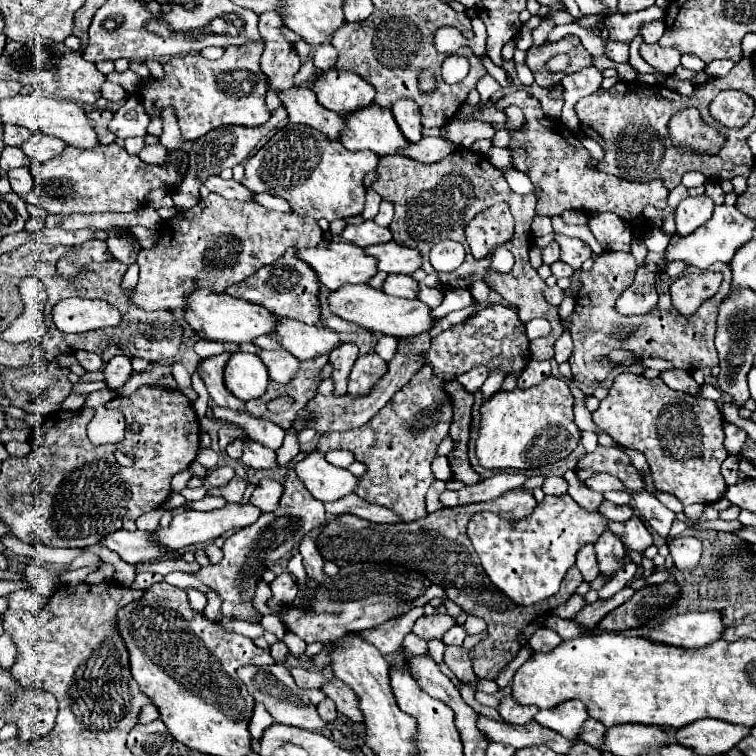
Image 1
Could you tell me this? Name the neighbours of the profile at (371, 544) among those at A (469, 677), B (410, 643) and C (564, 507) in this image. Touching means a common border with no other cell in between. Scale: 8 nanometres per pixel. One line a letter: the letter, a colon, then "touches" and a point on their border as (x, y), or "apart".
A: touches (472, 664)
B: apart
C: touches (477, 555)

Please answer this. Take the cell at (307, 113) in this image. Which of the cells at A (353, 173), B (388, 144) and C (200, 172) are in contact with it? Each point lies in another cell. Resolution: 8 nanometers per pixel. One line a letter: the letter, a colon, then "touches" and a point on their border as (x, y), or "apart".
A: touches (315, 129)
B: touches (344, 128)
C: touches (285, 108)

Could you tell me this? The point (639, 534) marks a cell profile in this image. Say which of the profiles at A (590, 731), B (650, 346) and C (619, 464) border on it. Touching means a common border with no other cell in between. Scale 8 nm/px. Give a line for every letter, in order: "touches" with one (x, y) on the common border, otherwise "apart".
A: apart
B: apart
C: apart

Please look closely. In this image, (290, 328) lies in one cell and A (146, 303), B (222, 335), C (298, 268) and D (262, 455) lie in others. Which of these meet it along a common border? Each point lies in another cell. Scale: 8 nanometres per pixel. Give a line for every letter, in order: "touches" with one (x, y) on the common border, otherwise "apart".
A: apart
B: touches (278, 324)
C: touches (298, 320)
D: apart

